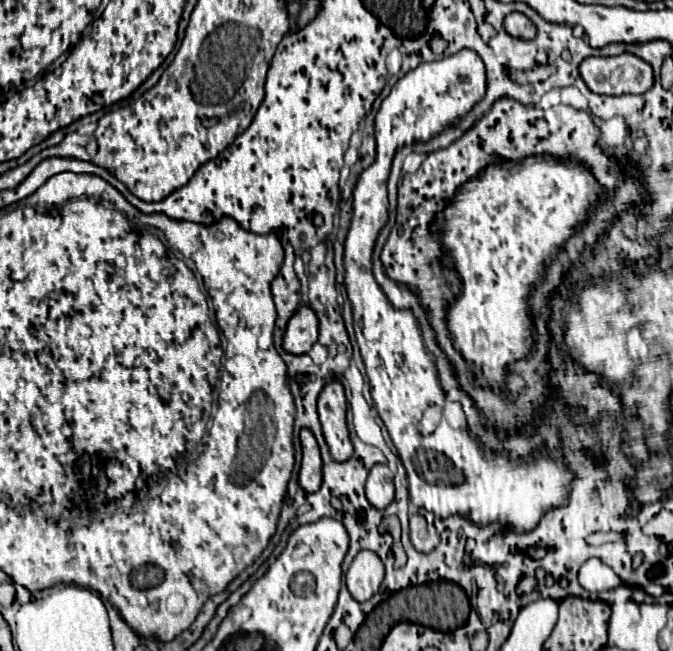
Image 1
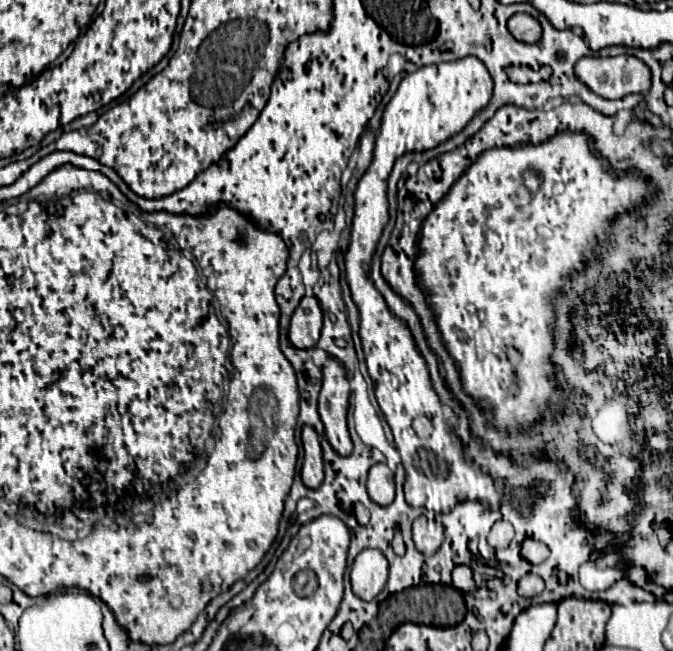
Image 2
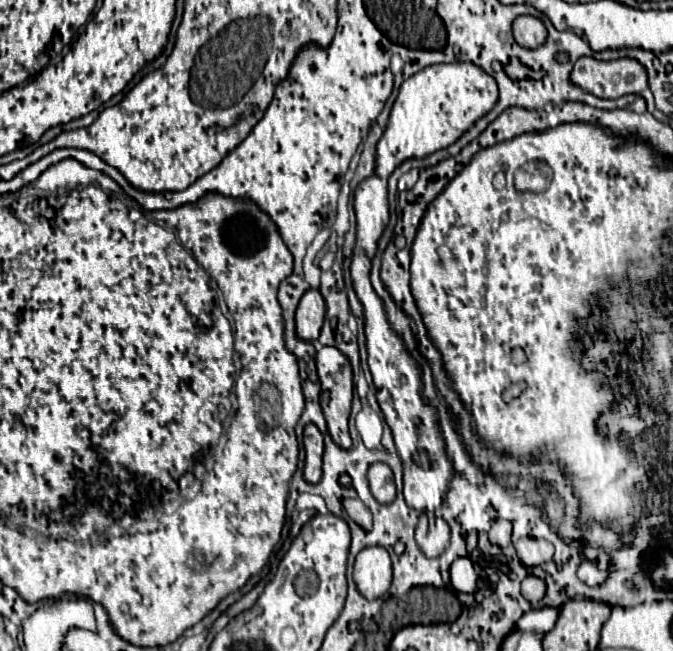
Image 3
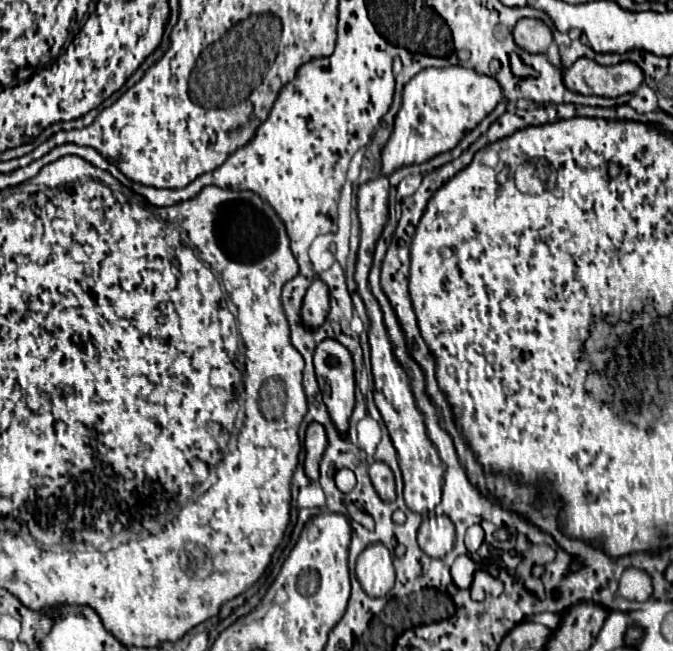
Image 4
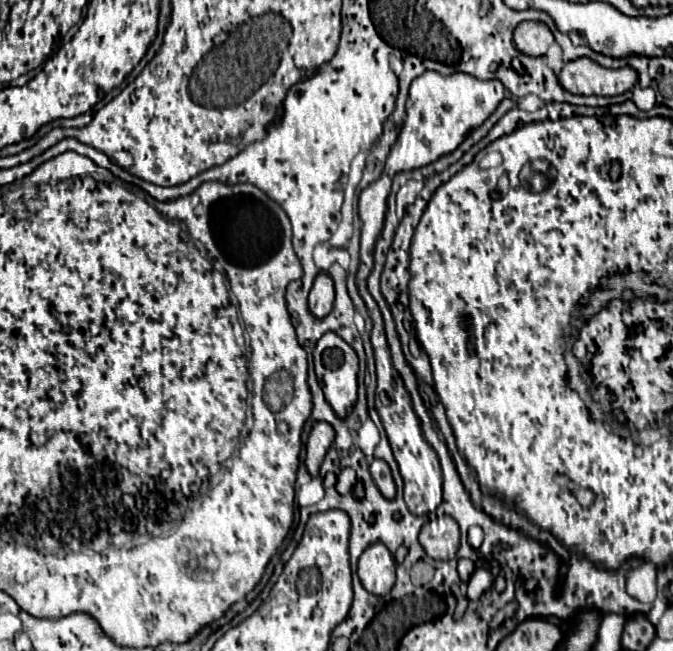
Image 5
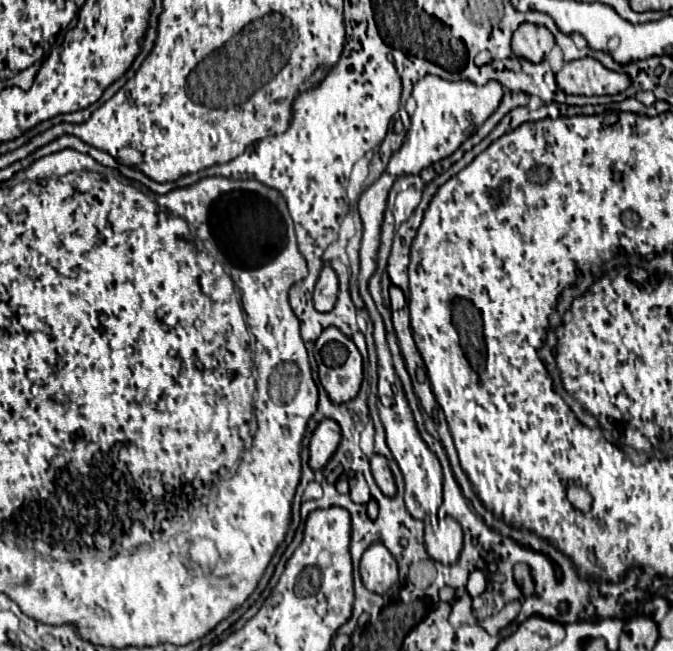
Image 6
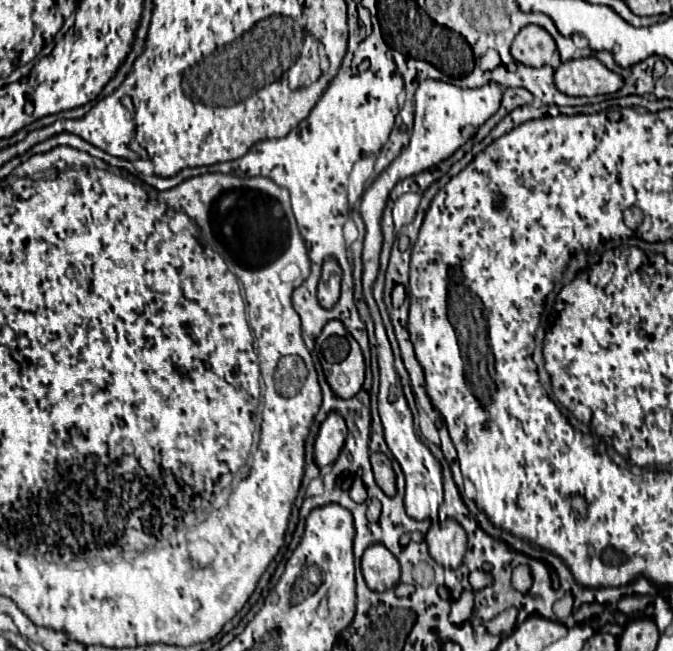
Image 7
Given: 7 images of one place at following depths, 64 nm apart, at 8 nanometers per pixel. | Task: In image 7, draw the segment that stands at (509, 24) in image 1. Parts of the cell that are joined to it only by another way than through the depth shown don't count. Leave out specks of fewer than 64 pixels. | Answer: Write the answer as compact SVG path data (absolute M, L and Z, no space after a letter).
M524 26L512 42L512 56L516 62L532 68L540 68L550 62L556 52L552 36L540 26Z

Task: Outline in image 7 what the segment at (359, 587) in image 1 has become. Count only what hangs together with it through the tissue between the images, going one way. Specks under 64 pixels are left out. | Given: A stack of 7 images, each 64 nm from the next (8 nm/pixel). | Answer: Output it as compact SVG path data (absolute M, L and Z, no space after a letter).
M372 544L362 556L362 574L372 590L384 592L398 584L400 564L388 548L382 544Z

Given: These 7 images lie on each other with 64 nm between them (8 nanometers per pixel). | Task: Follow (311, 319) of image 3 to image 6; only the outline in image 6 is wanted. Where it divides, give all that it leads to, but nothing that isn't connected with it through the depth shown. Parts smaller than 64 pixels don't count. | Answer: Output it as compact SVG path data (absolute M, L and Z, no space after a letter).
M324 266L314 288L314 306L320 312L330 312L338 300L338 276L332 266Z

